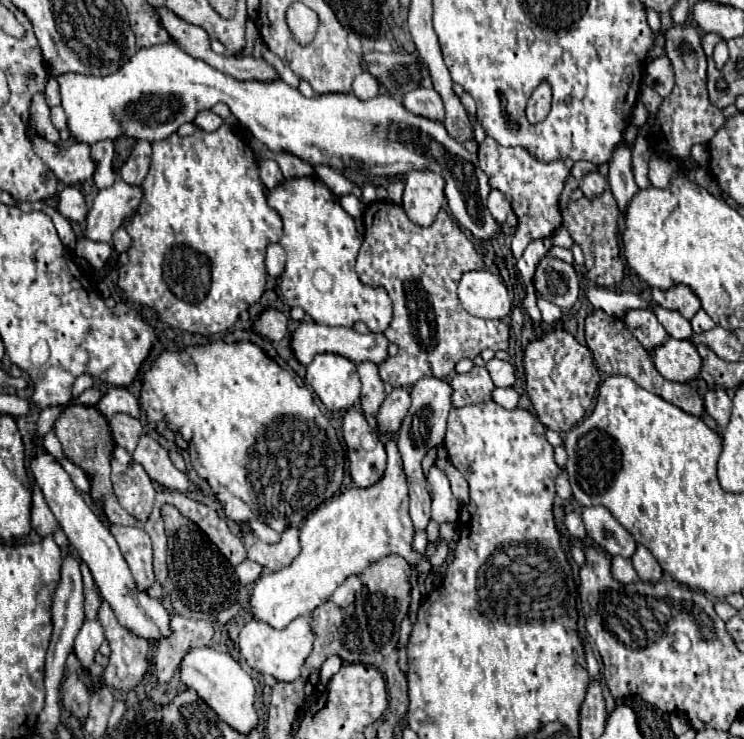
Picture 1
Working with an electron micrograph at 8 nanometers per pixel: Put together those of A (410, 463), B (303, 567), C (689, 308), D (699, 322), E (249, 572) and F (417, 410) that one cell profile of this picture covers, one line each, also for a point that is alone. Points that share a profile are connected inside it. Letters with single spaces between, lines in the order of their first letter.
A F
B
C
D
E

